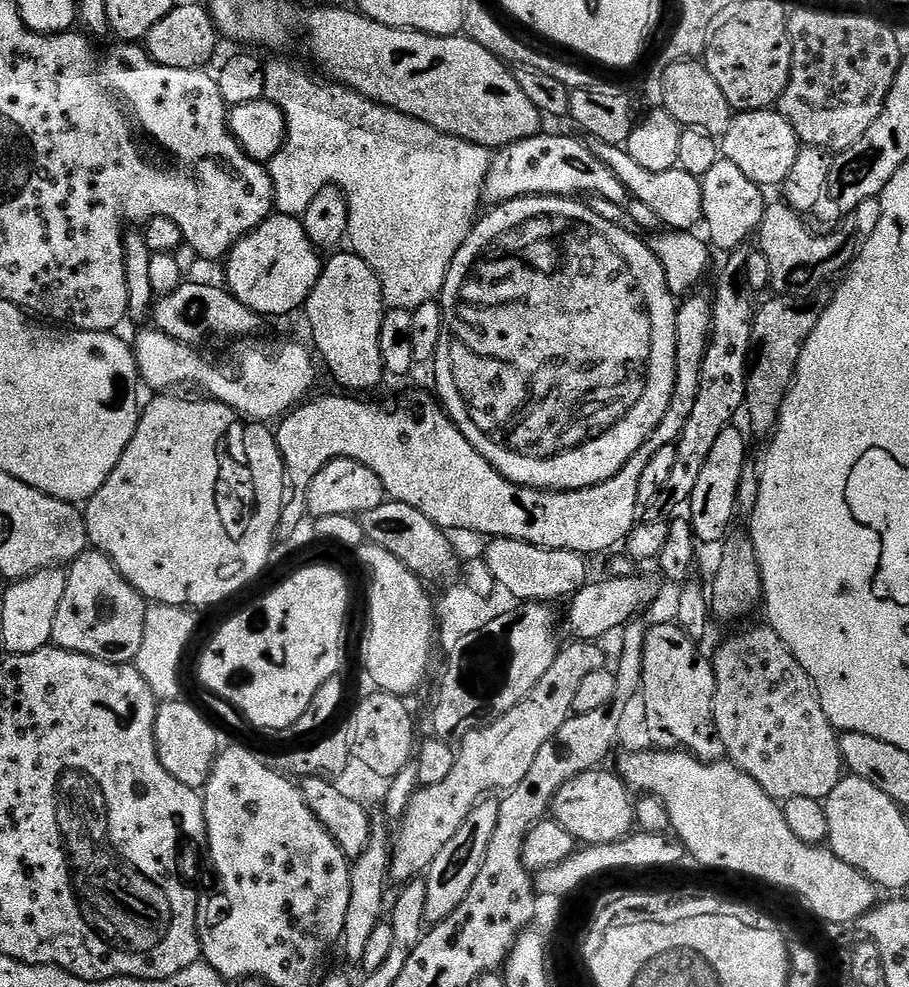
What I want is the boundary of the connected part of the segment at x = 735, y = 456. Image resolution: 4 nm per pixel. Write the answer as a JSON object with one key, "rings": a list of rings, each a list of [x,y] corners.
{"rings":[[[733,426],[718,434],[714,447],[710,449],[710,455],[702,466],[698,483],[694,485],[694,494],[690,501],[690,519],[696,539],[701,545],[719,545],[733,531],[732,519],[738,516],[738,482],[742,482],[744,469],[750,464],[748,444],[738,428]]]}

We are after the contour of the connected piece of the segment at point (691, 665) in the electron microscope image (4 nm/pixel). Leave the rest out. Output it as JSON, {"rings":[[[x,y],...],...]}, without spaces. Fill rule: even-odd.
{"rings":[[[674,622],[652,624],[646,634],[642,693],[646,700],[646,721],[653,749],[689,752],[715,764],[725,759],[724,743],[714,722],[716,675],[711,659],[696,657],[697,641],[691,640]]]}

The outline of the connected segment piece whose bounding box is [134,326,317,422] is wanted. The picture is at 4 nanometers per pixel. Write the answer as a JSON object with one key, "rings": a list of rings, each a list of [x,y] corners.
{"rings":[[[148,326],[134,340],[134,351],[136,364],[140,368],[140,379],[147,387],[149,384],[156,388],[152,390],[176,390],[179,384],[193,384],[204,391],[201,393],[205,397],[233,408],[249,421],[276,422],[309,399],[311,392],[308,391],[316,384],[317,361],[313,349],[307,343],[304,345],[296,340],[260,339],[245,338],[233,343],[232,354],[225,360],[211,360],[196,352],[200,350],[193,345],[178,342],[173,336]]]}

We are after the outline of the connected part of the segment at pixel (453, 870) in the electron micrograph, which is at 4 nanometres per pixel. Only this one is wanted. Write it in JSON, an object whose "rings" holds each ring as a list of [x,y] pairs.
{"rings":[[[484,798],[479,804],[470,810],[466,822],[442,846],[442,851],[438,853],[438,858],[426,873],[427,890],[427,919],[432,922],[445,920],[451,912],[458,906],[462,906],[462,898],[470,894],[470,886],[474,886],[474,878],[478,878],[478,870],[482,870],[482,862],[486,862],[486,849],[490,846],[490,838],[494,835],[494,826],[498,826],[498,806],[499,799]]]}

